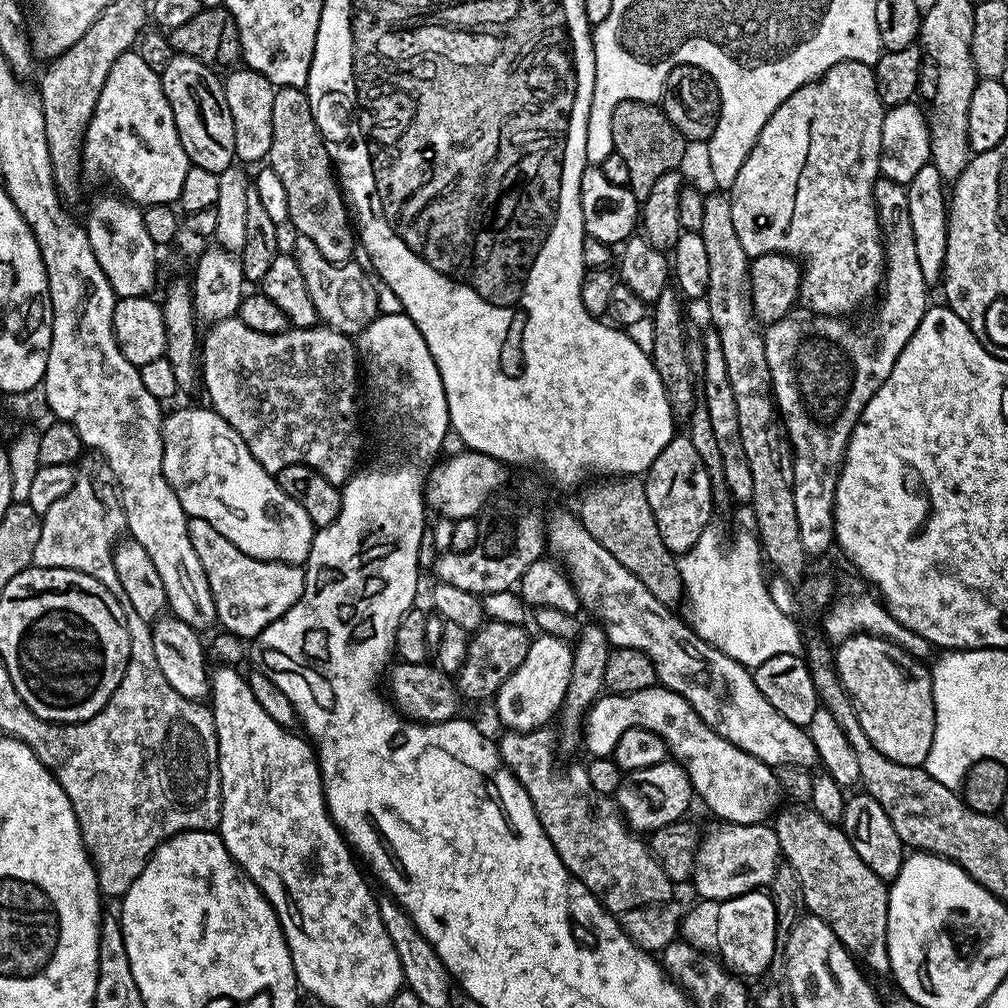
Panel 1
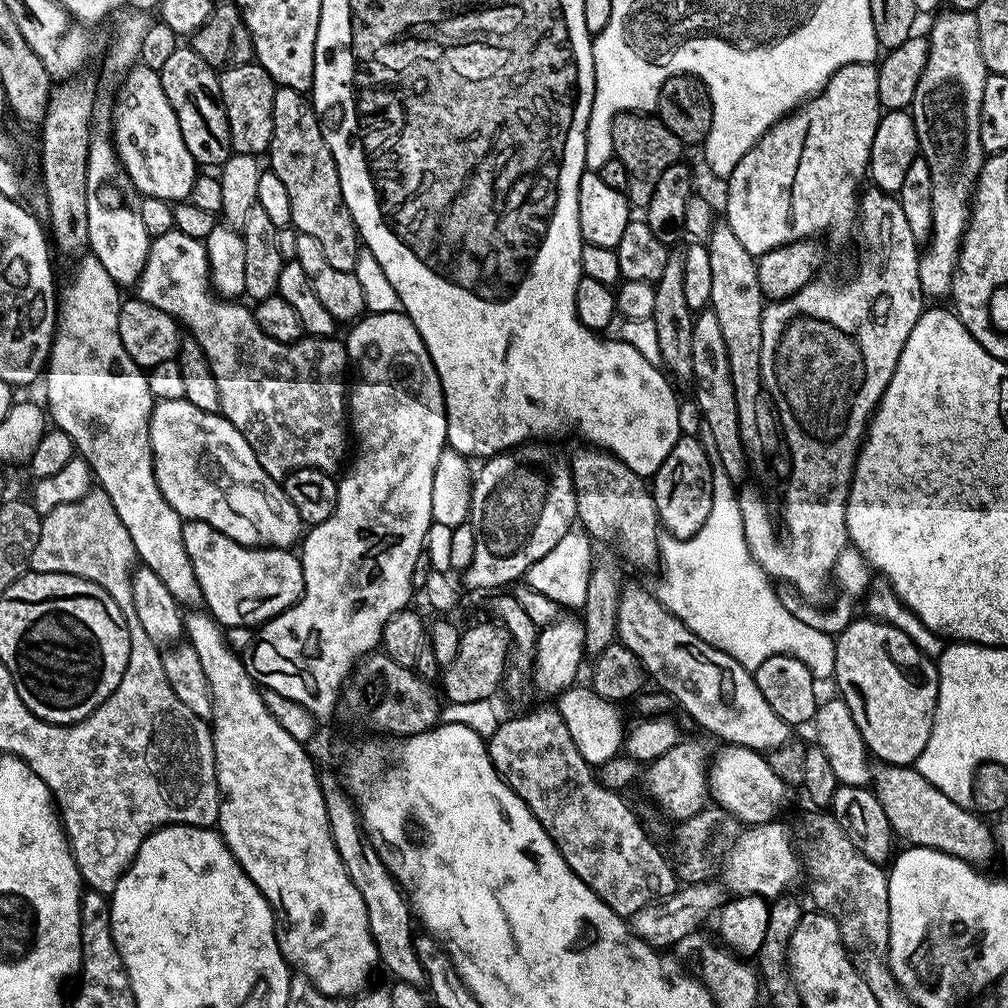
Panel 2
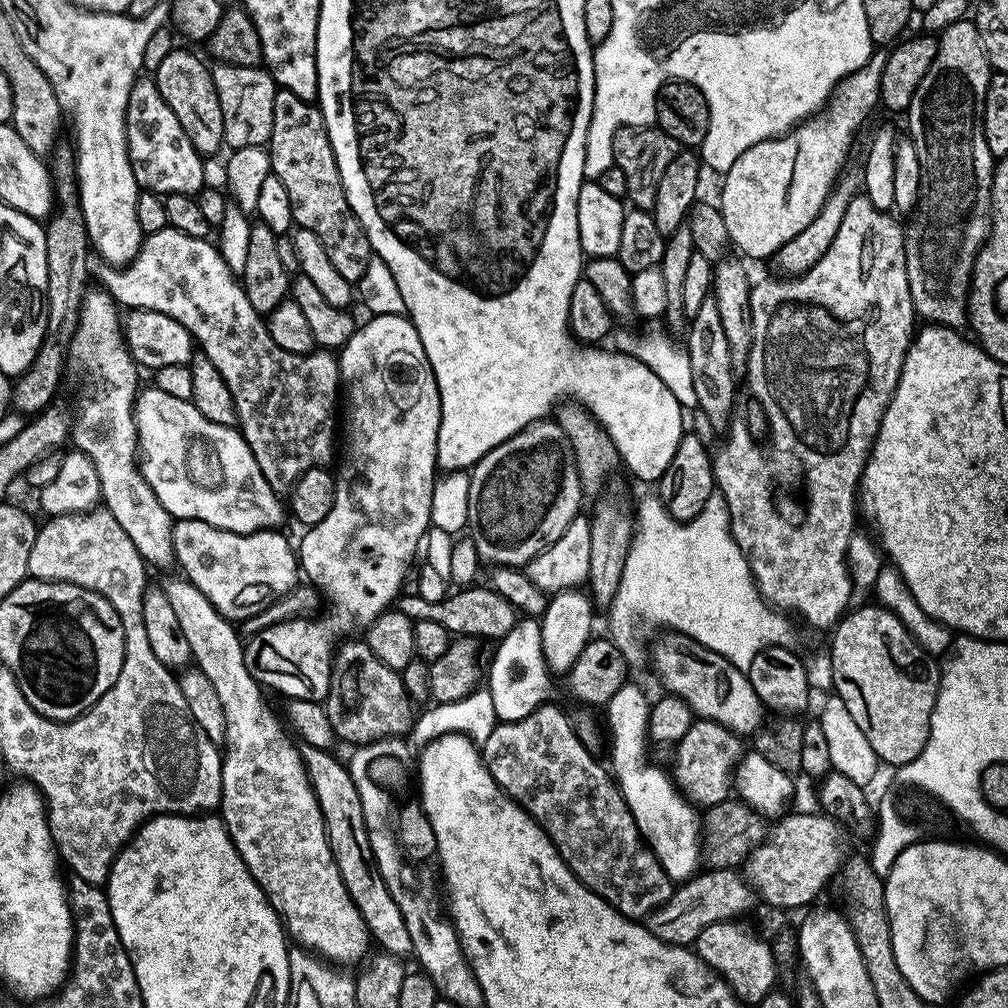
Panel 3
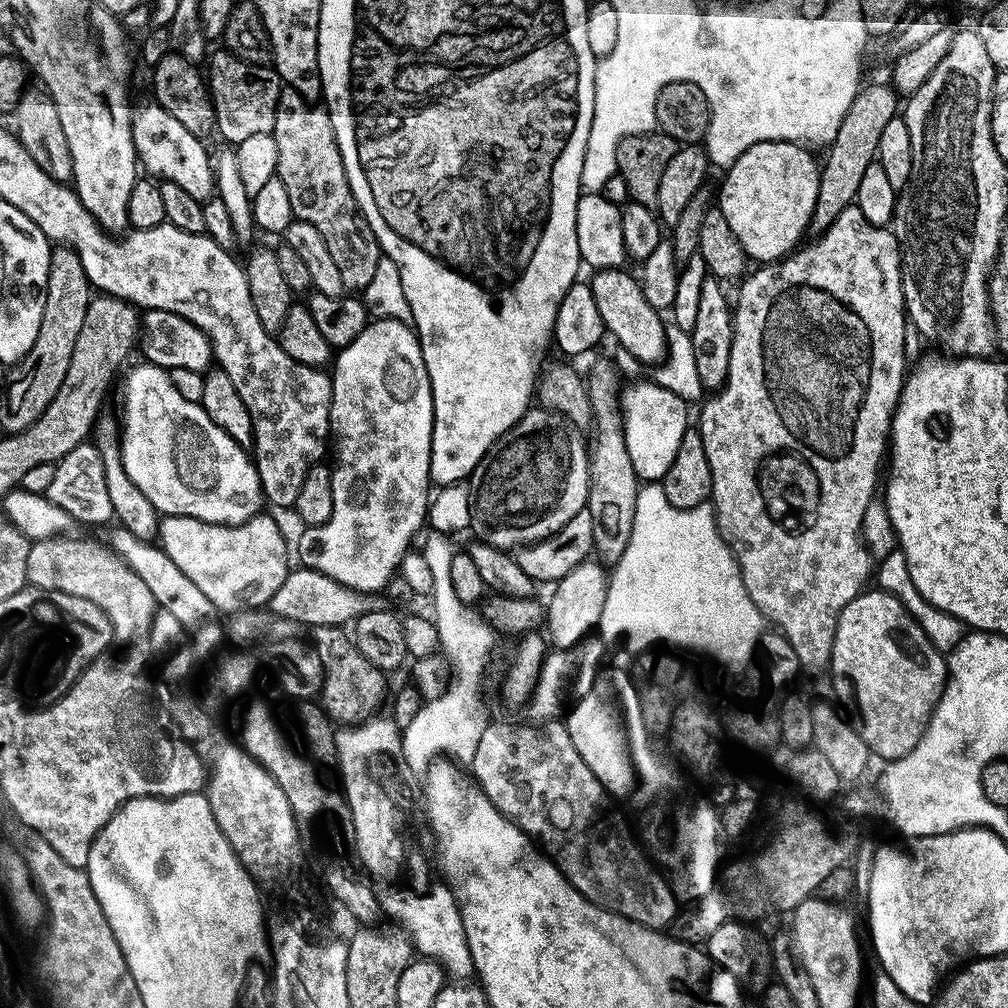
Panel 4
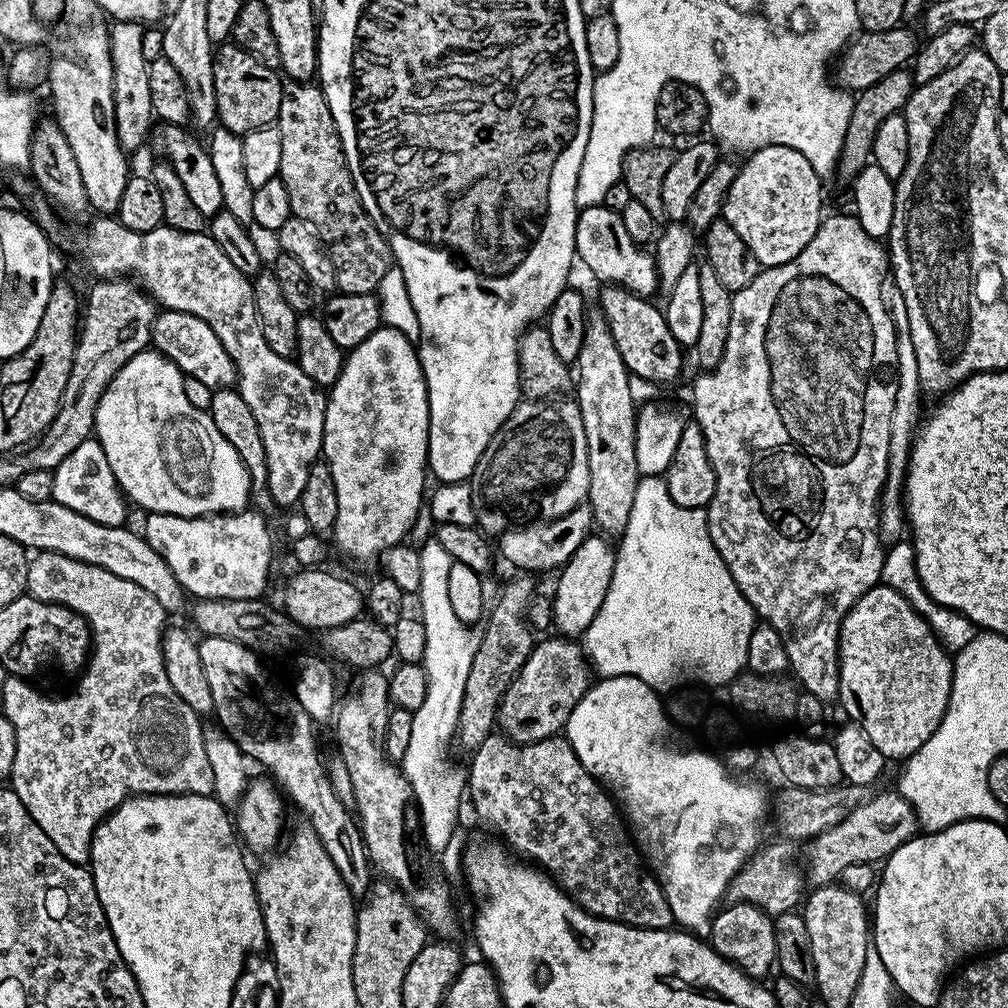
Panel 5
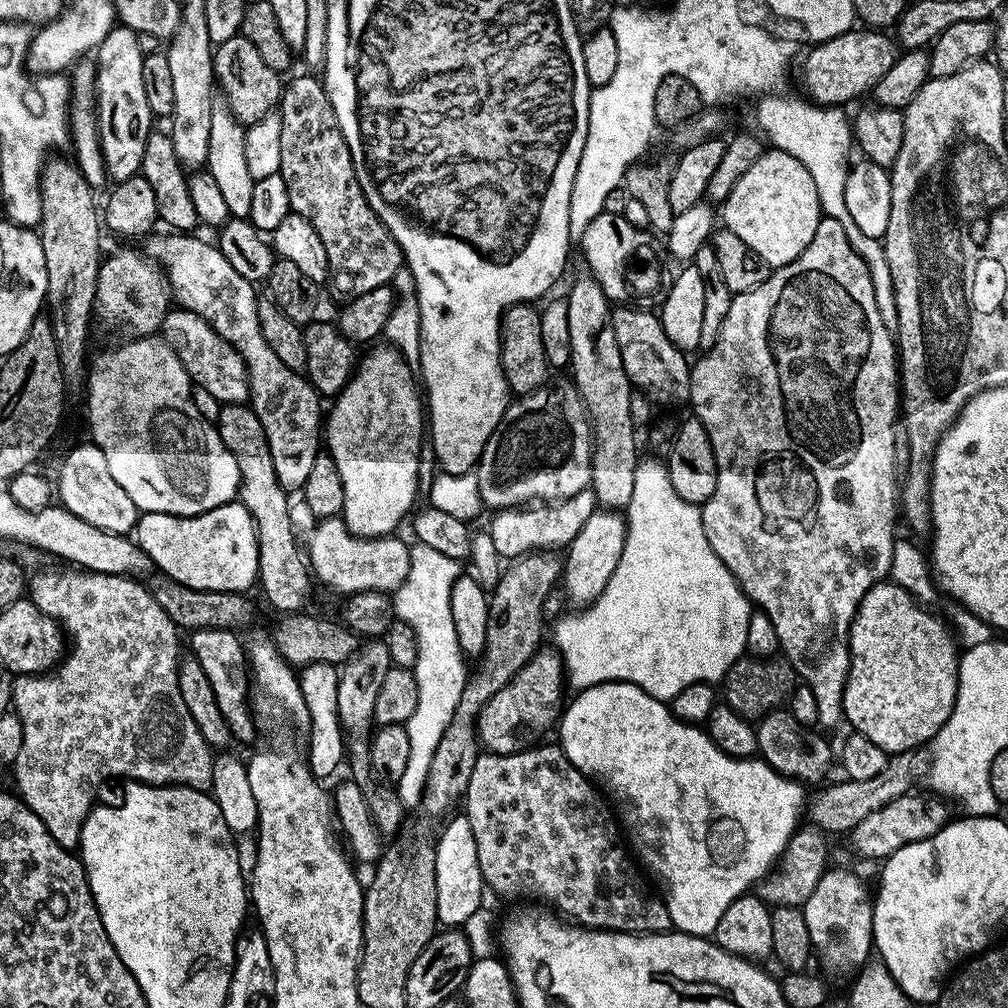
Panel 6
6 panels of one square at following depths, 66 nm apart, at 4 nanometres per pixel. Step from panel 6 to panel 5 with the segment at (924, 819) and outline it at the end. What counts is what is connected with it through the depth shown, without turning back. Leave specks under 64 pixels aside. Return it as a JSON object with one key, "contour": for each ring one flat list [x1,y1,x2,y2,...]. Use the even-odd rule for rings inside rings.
{"contour":[[899,791,880,792,874,798,865,799,858,807,846,816,838,826,831,827,829,831,813,837,808,843,808,858,811,861,806,867,806,878,811,887,820,887,837,881,840,874,854,864,870,864,882,862,892,855,898,846,905,844,917,833,918,821,913,807,906,802]]}

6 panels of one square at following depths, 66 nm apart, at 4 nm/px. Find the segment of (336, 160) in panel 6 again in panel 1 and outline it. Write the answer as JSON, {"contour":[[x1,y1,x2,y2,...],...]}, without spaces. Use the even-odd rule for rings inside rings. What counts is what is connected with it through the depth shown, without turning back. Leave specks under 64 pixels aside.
{"contour":[[277,87,274,94,273,125,274,138,270,142,266,164,274,170,274,174,278,174,282,187,286,189,288,219,294,222,299,235,310,238,310,242,318,246,318,254,322,254,326,262,349,263,353,259,352,251,358,248,358,236,350,219,345,193,316,125,305,89]]}

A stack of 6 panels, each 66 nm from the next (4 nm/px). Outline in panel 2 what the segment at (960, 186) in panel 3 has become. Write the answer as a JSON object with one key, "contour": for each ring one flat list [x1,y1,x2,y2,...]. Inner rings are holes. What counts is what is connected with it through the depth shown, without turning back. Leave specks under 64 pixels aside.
{"contour":[[944,11,935,17,937,20,933,22,932,29,926,32,928,57,910,109,912,121,916,124,918,148,932,175,932,235,927,245,928,252,926,248,920,258,920,288,928,298,947,297,951,293,952,275,956,273,956,255,960,253,962,225,966,220,966,201,986,159,978,138,978,114,982,104,982,86,986,86,986,78,990,73,978,50,976,14,975,11]]}

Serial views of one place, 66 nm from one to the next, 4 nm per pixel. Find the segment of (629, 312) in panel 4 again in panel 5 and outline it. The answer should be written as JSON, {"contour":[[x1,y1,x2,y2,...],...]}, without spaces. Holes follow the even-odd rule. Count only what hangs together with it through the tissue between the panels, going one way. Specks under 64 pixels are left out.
{"contour":[[609,284,601,289,598,307,610,326,614,346,618,346,618,354,622,354,622,362,628,367,629,373,649,379,659,386,678,379,680,367,684,364,680,357,682,346,674,334,670,334,663,311,655,308,651,299,634,294,619,284]]}

